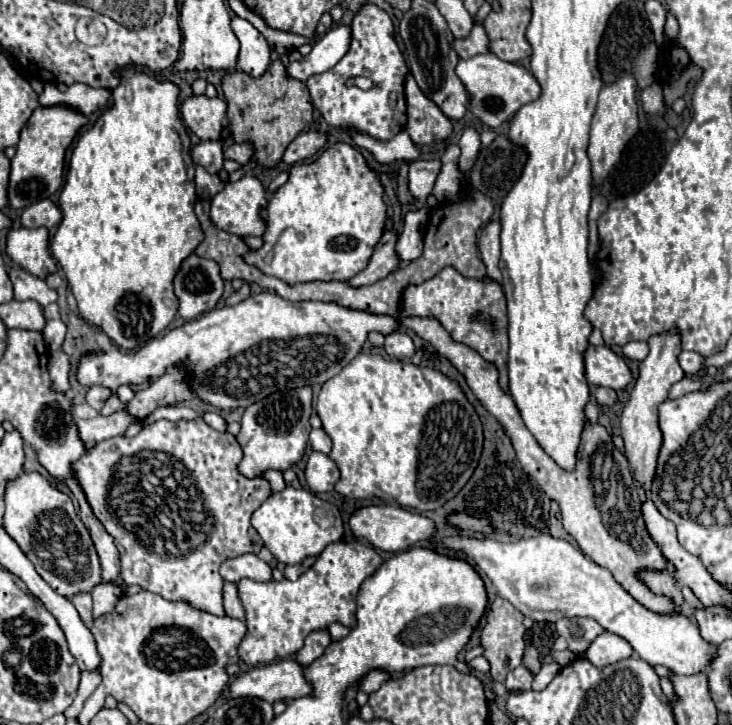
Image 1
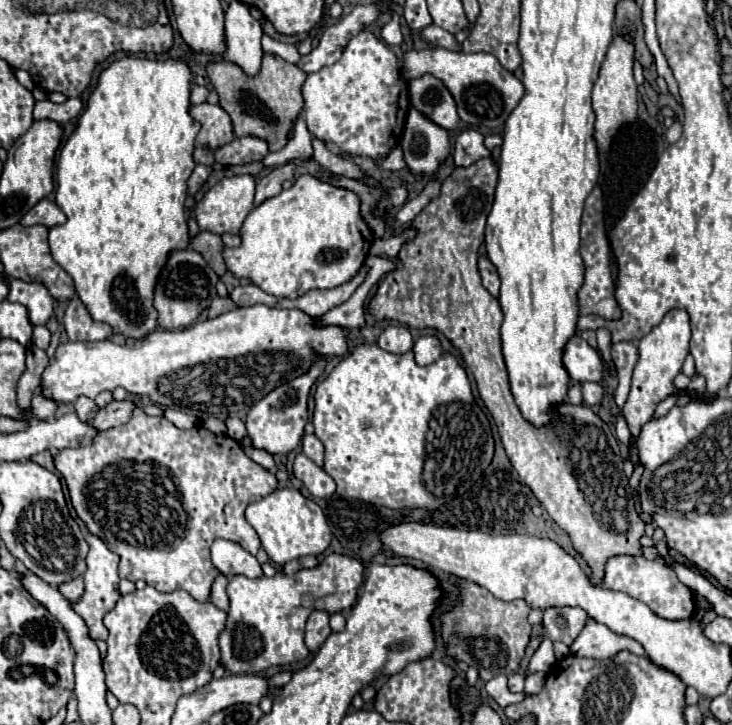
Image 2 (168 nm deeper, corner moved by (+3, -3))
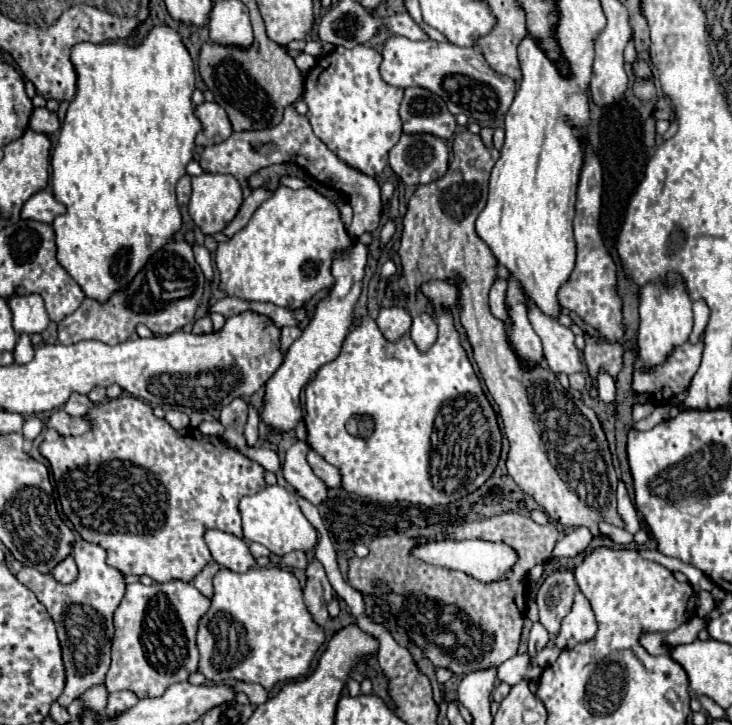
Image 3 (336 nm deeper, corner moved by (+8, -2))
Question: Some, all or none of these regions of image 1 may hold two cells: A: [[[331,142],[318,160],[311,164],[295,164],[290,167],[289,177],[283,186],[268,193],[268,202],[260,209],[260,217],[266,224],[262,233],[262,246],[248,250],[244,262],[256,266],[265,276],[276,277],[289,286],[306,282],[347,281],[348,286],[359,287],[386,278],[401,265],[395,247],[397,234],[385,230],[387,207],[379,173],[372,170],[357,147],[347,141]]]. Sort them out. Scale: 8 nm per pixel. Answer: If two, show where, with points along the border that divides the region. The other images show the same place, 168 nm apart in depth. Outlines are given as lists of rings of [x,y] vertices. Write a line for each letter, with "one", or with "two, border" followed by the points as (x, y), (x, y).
A: two, border (385, 230), (375, 244), (365, 267), (347, 281)

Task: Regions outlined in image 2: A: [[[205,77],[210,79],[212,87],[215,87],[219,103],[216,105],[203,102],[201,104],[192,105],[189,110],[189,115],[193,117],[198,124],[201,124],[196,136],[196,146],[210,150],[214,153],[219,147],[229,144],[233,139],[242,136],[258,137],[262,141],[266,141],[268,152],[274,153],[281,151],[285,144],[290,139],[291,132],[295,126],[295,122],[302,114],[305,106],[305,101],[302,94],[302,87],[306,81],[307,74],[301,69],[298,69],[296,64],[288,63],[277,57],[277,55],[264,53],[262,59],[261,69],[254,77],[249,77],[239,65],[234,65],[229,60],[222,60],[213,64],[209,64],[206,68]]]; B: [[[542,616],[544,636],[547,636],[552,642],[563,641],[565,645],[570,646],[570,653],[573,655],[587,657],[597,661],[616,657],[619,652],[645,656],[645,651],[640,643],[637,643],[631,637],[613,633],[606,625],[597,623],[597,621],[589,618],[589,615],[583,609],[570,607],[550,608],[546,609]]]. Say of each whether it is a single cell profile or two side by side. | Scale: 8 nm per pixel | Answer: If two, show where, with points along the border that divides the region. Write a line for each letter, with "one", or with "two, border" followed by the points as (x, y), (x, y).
A: two, border (217, 104), (230, 118), (232, 133), (236, 137)
B: two, border (589, 618), (574, 641), (569, 645)

